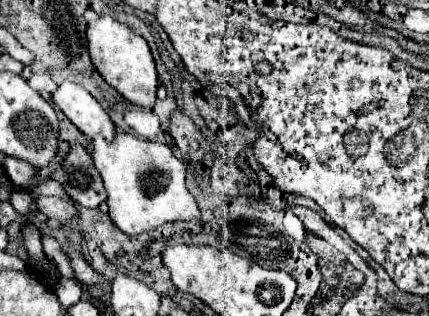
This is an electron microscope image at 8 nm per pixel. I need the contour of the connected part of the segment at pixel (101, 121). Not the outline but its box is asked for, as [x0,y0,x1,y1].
[53,80,115,142]

